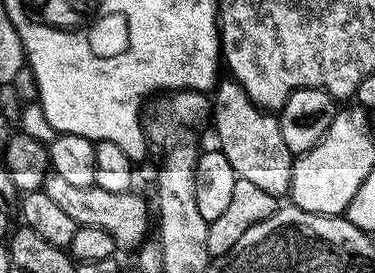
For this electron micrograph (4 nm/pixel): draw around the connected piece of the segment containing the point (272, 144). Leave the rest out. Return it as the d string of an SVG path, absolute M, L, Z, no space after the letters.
M231 76L217 81L210 99L210 120L216 129L215 145L226 156L226 160L230 160L230 168L234 168L236 177L250 180L250 184L262 188L262 192L268 192L277 200L283 199L290 188L294 155L282 141L279 117L256 106L254 100L246 96L242 84L238 84Z

